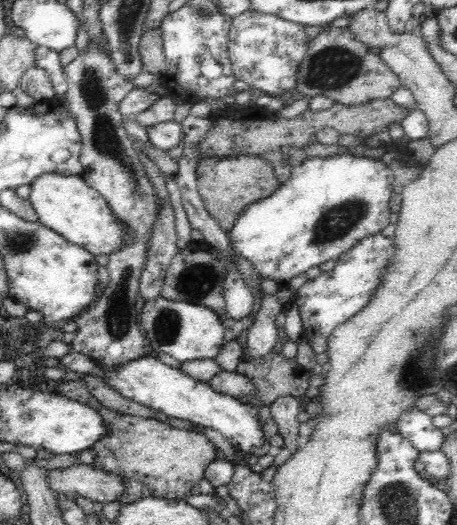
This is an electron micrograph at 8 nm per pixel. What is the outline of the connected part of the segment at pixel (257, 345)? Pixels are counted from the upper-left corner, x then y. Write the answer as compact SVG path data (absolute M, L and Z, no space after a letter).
M261 289L262 303L253 323L250 325L247 334L247 345L244 347L243 359L257 359L258 356L266 355L282 340L282 332L275 326L275 316L283 310L283 304L279 303L273 294L263 294Z

